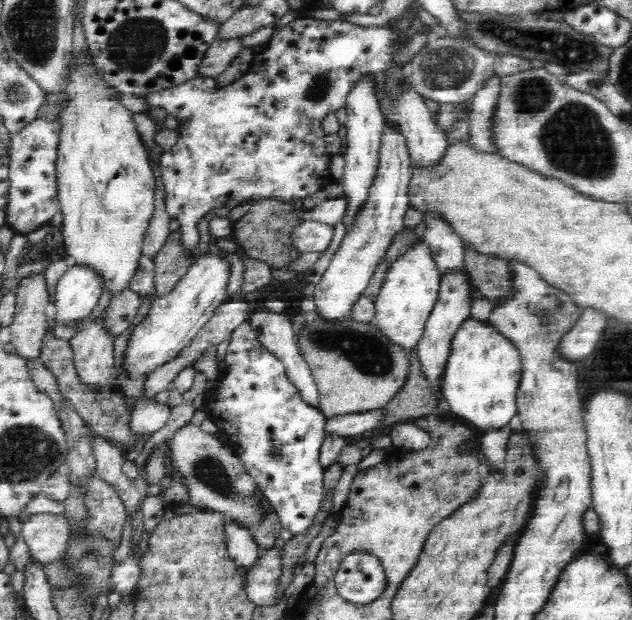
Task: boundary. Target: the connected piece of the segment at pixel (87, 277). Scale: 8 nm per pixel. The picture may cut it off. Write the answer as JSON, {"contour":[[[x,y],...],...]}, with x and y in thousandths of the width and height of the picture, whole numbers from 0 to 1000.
{"contour":[[[117,426],[93,450],[87,463],[87,494],[81,503],[97,524],[116,524],[138,511],[160,473],[165,450],[160,439],[138,426]]]}

